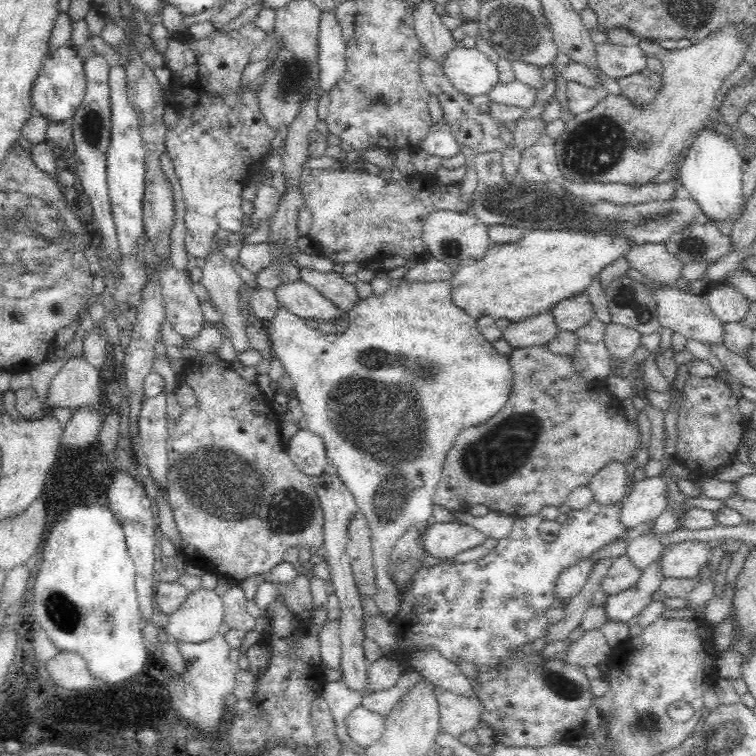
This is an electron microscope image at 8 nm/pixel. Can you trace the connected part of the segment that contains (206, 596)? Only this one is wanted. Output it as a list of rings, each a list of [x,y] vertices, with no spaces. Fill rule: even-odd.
[[[214,589],[189,593],[182,606],[169,615],[166,636],[182,643],[210,640],[225,621],[223,600]]]

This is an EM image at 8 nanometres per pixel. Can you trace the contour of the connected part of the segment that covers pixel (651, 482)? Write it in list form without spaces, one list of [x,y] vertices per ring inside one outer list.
[[[645,478],[634,484],[632,492],[620,504],[620,523],[633,528],[654,521],[666,506],[667,485],[662,478]]]

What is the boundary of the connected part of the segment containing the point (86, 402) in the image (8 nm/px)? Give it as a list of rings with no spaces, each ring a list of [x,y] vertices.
[[[84,352],[81,356],[72,356],[68,358],[68,361],[64,364],[64,367],[52,380],[50,384],[50,390],[48,390],[48,408],[61,406],[69,408],[70,411],[81,407],[96,407],[105,411],[105,404],[102,400],[101,379],[98,369],[88,363]]]

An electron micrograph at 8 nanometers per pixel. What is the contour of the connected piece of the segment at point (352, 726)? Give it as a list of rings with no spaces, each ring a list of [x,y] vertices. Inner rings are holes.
[[[360,705],[345,718],[345,725],[350,739],[356,745],[367,749],[382,738],[385,731],[385,718]]]

